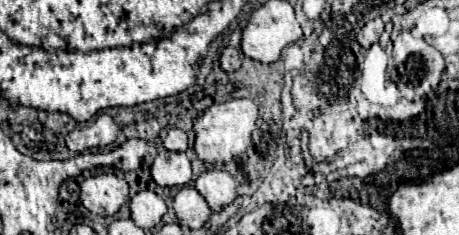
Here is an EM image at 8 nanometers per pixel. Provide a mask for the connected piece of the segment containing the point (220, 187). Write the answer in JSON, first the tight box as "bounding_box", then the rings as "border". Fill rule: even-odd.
{"bounding_box":[194,170,236,212],"border":[[[206,170],[204,174],[198,176],[194,182],[194,188],[202,194],[202,198],[208,202],[208,206],[218,212],[224,206],[232,204],[236,198],[236,178],[230,176],[224,170]]]}

